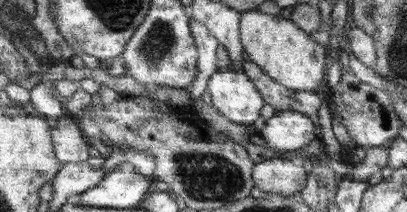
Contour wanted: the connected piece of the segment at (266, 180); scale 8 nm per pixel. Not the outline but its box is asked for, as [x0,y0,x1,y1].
[253,158,307,195]

